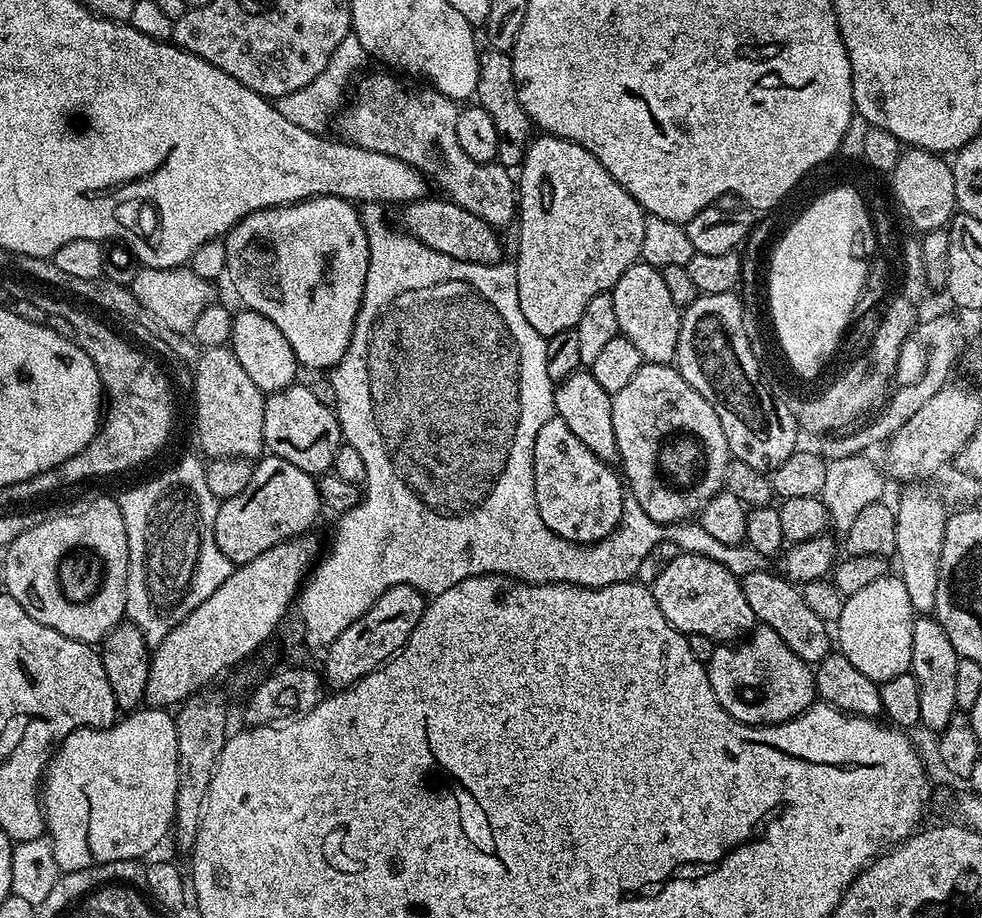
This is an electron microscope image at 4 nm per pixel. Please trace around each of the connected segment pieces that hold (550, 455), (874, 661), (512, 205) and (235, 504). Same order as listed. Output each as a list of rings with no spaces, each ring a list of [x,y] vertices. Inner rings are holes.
[[[550,419],[546,426],[542,426],[542,430],[538,430],[532,447],[532,469],[538,514],[542,522],[546,522],[550,530],[554,530],[554,534],[572,544],[596,544],[599,540],[606,539],[615,528],[620,527],[626,488],[617,469],[611,464],[603,464],[593,452],[586,450],[586,446],[582,446],[582,442],[574,438],[570,426],[566,426],[564,420]]]
[[[889,574],[877,578],[876,581],[867,584],[863,590],[846,597],[842,614],[834,628],[834,636],[838,641],[839,651],[843,652],[846,658],[850,658],[850,662],[854,662],[854,666],[858,666],[858,670],[862,670],[866,678],[883,682],[890,678],[898,678],[898,674],[907,672],[912,667],[913,619],[910,594],[906,594],[906,582],[902,582],[899,575]]]
[[[395,75],[392,76],[368,76],[360,84],[360,93],[356,96],[356,105],[339,120],[344,130],[343,139],[350,144],[357,144],[360,148],[374,150],[382,154],[390,154],[410,166],[414,166],[425,177],[433,178],[445,188],[447,199],[460,208],[470,210],[478,218],[482,218],[487,224],[491,224],[497,230],[504,230],[508,223],[515,221],[518,216],[518,184],[513,173],[503,168],[499,162],[474,162],[470,154],[462,151],[458,146],[458,114],[460,108],[457,101],[449,96],[443,96],[431,86],[415,88],[412,84],[403,84]]]
[[[265,455],[253,467],[250,486],[246,486],[242,494],[234,494],[234,498],[220,504],[214,522],[218,550],[222,550],[233,565],[250,562],[275,544],[304,534],[300,532],[306,531],[319,518],[320,508],[320,485],[313,473],[298,470],[298,466],[277,456]]]

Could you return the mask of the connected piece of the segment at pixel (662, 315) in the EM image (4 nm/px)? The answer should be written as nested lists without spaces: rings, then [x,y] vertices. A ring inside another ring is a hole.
[[[645,262],[631,264],[611,291],[618,317],[619,335],[638,346],[641,357],[650,364],[672,364],[676,359],[682,309],[670,298],[664,273]]]

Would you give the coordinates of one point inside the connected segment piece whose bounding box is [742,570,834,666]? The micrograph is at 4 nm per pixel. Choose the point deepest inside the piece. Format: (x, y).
(778, 604)

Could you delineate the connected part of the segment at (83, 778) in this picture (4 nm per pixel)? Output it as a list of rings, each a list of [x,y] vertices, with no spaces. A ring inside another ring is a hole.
[[[147,706],[141,707],[139,710],[132,710],[127,713],[125,718],[117,719],[116,723],[112,724],[108,728],[79,728],[70,733],[69,736],[58,745],[47,769],[46,775],[42,781],[42,803],[44,806],[44,815],[46,817],[46,832],[52,841],[54,846],[54,858],[58,862],[61,872],[73,872],[74,870],[86,870],[87,868],[93,868],[99,864],[105,864],[106,862],[118,862],[119,860],[140,860],[144,858],[147,852],[152,852],[160,843],[164,840],[164,835],[169,835],[170,829],[173,827],[176,818],[176,795],[178,794],[178,734],[176,733],[176,717],[171,711],[162,708],[149,708]]]

